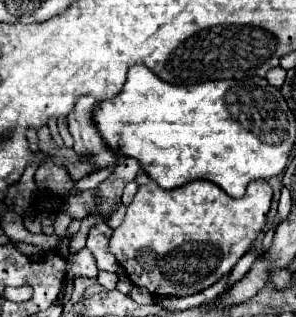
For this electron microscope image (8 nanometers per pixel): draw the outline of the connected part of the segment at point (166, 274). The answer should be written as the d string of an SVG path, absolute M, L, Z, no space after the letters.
M151 180L149 184L139 186L133 202L127 206L123 224L115 228L111 236L109 248L117 262L125 268L129 280L139 288L149 290L153 296L197 294L227 276L239 258L251 248L267 222L271 198L273 190L267 180L251 182L245 196L239 200L231 198L225 190L207 180L193 180L173 190L165 190Z

